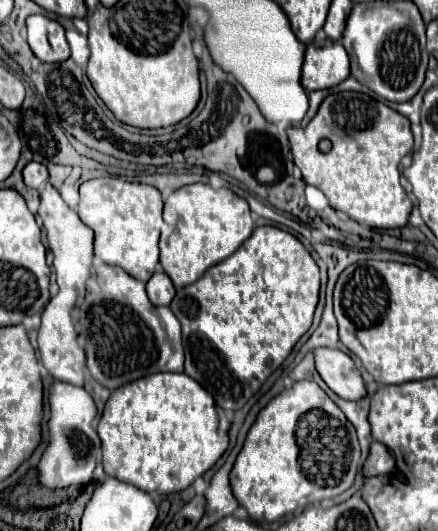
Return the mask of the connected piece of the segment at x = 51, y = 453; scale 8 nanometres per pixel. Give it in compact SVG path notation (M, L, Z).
M54 380L48 404L50 404L50 420L48 420L50 442L38 462L38 480L44 488L50 490L68 488L72 484L88 484L96 466L96 458L100 454L100 438L92 426L96 418L94 400L84 388Z

